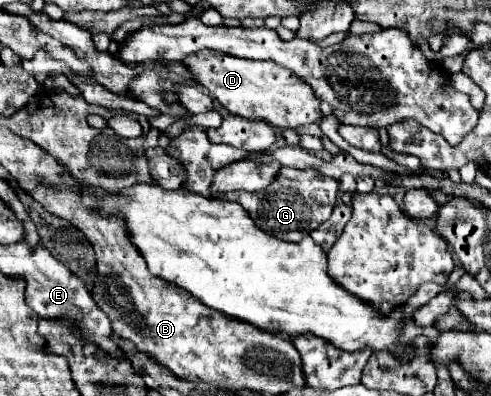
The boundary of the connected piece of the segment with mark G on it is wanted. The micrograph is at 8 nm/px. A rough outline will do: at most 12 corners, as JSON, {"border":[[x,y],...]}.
{"border":[[283,167],[243,205],[269,235],[301,241],[331,217],[339,183]]}

